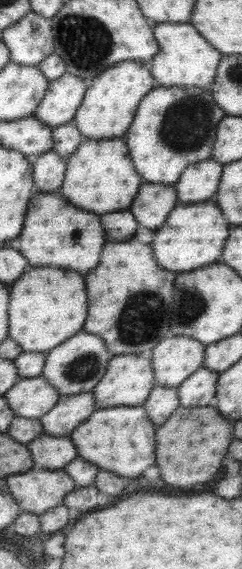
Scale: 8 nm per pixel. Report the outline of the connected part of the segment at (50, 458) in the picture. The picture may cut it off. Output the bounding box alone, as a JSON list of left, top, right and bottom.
[27,434,78,470]

